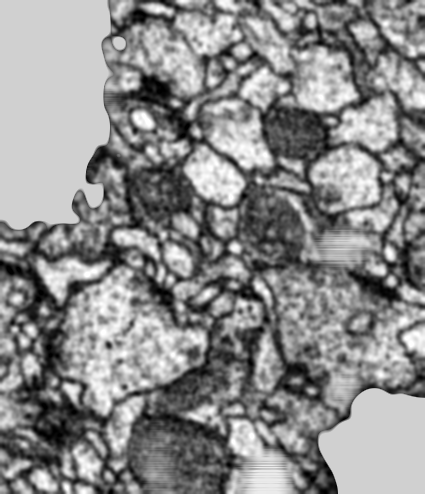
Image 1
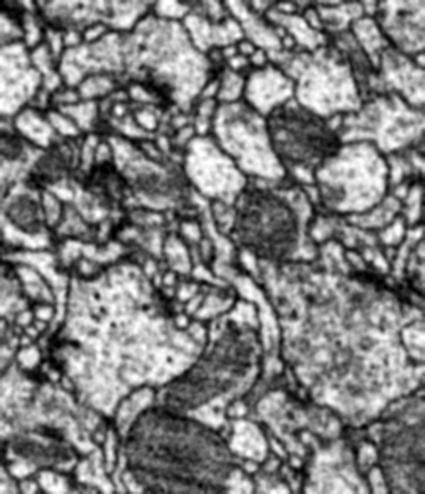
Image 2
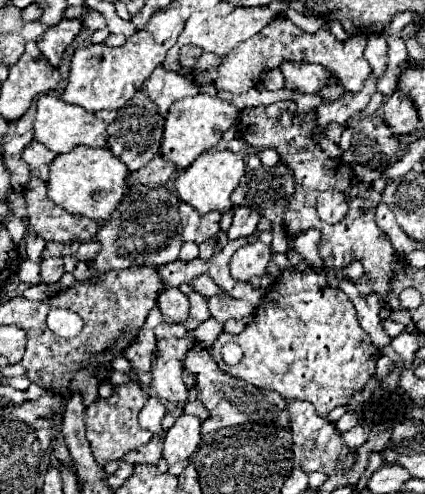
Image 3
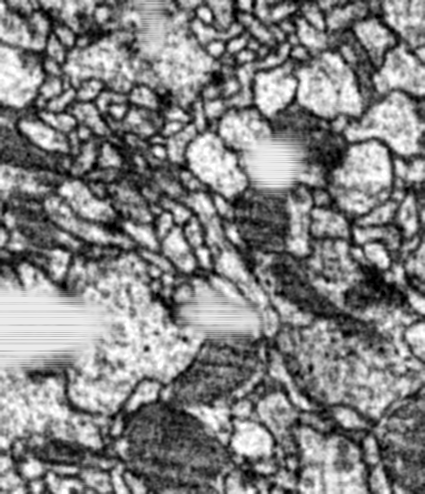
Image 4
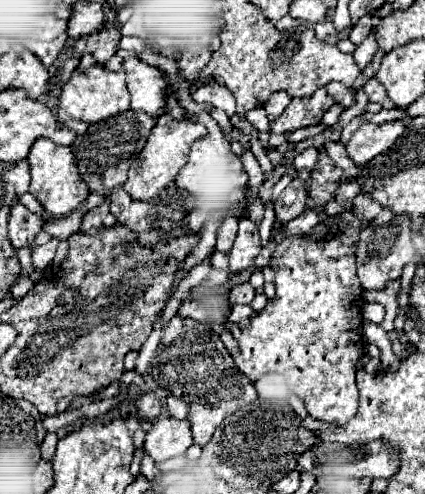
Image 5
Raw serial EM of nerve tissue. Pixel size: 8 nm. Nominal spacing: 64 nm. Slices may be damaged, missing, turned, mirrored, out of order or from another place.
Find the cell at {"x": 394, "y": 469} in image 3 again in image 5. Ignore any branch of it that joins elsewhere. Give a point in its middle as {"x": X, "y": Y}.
{"x": 353, "y": 492}

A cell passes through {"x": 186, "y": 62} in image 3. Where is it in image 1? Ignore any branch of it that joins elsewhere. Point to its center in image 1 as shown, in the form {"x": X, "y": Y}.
{"x": 242, "y": 51}

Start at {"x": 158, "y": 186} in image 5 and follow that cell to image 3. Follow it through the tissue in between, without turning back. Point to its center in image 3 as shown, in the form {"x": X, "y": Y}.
{"x": 193, "y": 126}

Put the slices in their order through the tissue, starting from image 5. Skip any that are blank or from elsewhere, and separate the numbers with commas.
5, 4, 2, 1, 3

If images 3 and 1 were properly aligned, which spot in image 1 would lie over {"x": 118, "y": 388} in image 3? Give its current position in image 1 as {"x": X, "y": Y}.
{"x": 306, "y": 388}

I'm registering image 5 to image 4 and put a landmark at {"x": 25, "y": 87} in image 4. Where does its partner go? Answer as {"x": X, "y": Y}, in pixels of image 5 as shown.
{"x": 399, "y": 87}

